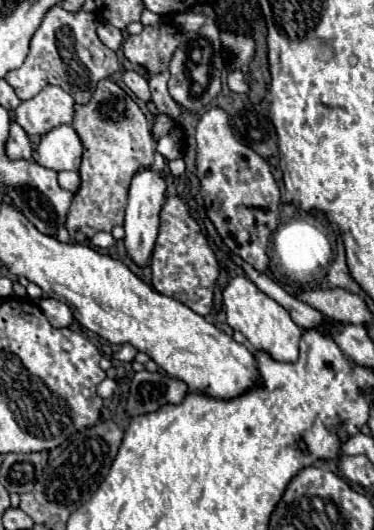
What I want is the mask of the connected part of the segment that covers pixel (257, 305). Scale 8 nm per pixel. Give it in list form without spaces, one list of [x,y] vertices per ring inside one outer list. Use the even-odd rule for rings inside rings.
[[[240,274],[228,282],[228,286],[224,288],[224,308],[228,324],[234,330],[240,330],[256,350],[266,350],[268,354],[272,354],[272,358],[282,362],[298,360],[298,340],[302,336],[302,328],[292,322],[290,314],[280,304],[276,304],[276,300],[264,296],[264,292],[260,292],[260,288],[256,288],[256,284],[248,280],[248,276]]]

